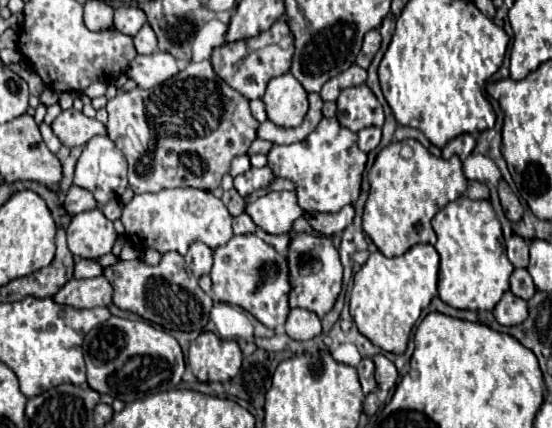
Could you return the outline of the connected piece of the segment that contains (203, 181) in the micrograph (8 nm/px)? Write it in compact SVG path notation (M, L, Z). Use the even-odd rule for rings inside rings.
M190 61L186 65L186 69L178 71L174 77L170 77L168 81L164 81L160 87L154 87L154 89L134 89L134 91L128 91L128 93L122 93L118 91L118 95L108 101L106 105L108 109L108 123L106 123L106 129L108 129L108 137L114 141L114 145L126 155L128 159L128 183L132 187L134 193L156 193L156 191L162 191L162 189L170 189L170 187L196 187L196 189L206 189L206 191L214 191L216 187L220 187L220 179L224 173L230 171L230 163L236 155L244 155L246 149L250 147L250 143L256 139L256 129L258 129L258 121L250 115L250 109L248 109L248 99L244 99L244 95L240 95L236 89L228 87L212 69L212 63L210 61L200 61L200 63L194 63Z

